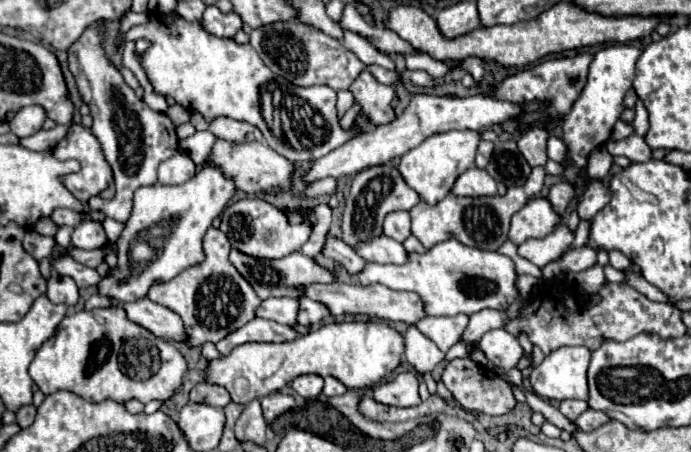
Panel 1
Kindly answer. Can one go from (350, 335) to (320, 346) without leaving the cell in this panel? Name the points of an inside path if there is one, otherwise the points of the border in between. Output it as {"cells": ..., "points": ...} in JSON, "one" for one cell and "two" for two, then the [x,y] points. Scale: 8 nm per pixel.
{"cells":"one","points":[[333,337]]}

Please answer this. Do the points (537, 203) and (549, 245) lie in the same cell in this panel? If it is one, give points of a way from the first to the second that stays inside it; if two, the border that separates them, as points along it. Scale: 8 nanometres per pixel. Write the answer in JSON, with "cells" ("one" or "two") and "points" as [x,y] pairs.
{"cells":"two","points":[[518,246],[526,242],[526,240],[540,239],[548,236],[561,223]]}

